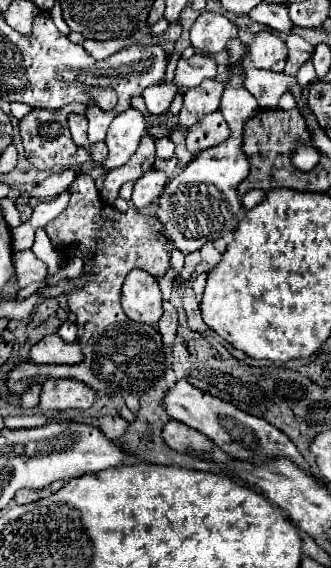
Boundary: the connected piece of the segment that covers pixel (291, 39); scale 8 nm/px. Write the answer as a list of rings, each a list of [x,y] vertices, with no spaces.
[[[289,34],[285,38],[285,44],[289,48],[289,60],[287,60],[287,66],[285,66],[285,74],[295,76],[299,72],[299,68],[313,56],[315,46],[311,46],[307,40],[303,40],[297,34]]]

